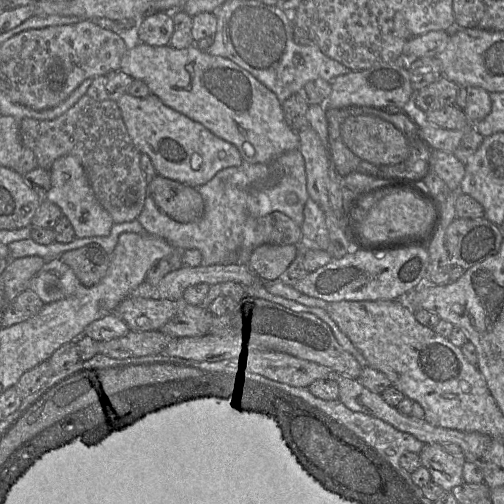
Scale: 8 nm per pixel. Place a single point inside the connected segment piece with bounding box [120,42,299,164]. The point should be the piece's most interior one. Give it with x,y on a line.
226,99

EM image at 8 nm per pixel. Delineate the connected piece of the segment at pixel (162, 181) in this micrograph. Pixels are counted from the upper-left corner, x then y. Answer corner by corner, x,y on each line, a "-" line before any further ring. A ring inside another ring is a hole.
156,174
148,182
148,194
175,221
195,222
204,215
205,204
195,187

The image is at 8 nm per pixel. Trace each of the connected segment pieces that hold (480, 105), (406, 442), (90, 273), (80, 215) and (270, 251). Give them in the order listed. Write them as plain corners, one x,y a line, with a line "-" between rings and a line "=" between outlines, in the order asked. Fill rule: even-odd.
460,86
455,101
469,123
484,119
492,108
490,92
476,86
=
265,377
265,384
282,389
291,394
302,397
309,403
321,408
334,419
344,424
349,430
355,433
366,444
374,448
384,459
386,459
395,469
400,469
400,458
406,452
420,453
424,443
410,433
398,430
391,424
368,414
356,412
346,407
339,399
324,400
313,395
306,387
291,386
=
96,243
66,251
60,260
74,271
84,287
97,284
106,275
110,265
110,255
=
72,155
55,160
50,168
51,188
43,194
43,199
56,204
73,226
76,238
107,236
114,223
110,214
95,197
85,170
79,159
=
263,244
256,247
249,259
249,267
263,281
279,279
302,248
298,245

